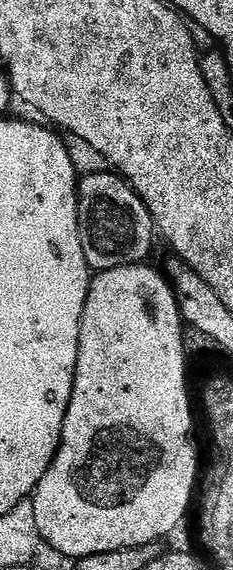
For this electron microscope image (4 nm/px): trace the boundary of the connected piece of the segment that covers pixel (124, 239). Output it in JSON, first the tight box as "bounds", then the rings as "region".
{"bounds":[78,170,156,273],"region":[[[107,170],[79,179],[78,229],[80,230],[80,244],[84,246],[84,258],[95,273],[123,268],[129,264],[141,264],[151,259],[149,256],[154,248],[154,236],[156,240],[154,219],[150,217],[150,211],[147,210],[146,203],[139,198],[138,193],[113,171]]]}

